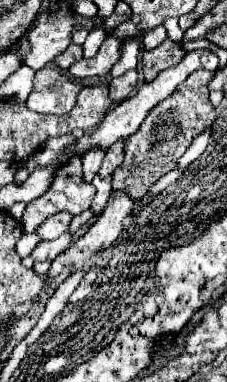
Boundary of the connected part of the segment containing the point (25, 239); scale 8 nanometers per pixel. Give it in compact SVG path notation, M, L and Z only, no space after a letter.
M24 234L24 236L18 240L18 254L20 254L22 258L30 256L32 250L36 248L36 244L38 244L40 240L42 240L42 238L36 236L36 234Z

